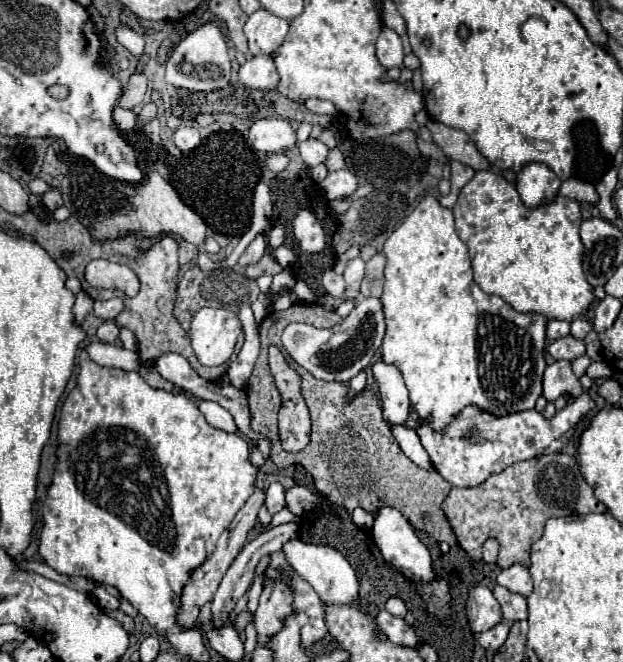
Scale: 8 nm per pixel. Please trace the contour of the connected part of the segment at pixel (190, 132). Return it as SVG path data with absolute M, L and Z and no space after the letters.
M179 125L173 133L173 141L175 145L183 151L183 153L189 153L193 151L199 143L201 143L201 137L199 137L199 131L195 127L189 127L189 125Z

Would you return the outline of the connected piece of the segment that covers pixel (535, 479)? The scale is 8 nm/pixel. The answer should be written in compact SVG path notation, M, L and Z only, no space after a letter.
M551 453L551 455L541 455L523 463L515 463L507 469L503 469L501 473L491 475L487 481L483 481L479 487L453 487L449 497L441 503L441 509L453 529L453 533L457 535L459 545L469 553L469 557L473 561L481 559L481 545L489 539L495 537L501 545L499 551L499 559L497 565L501 569L507 569L515 563L527 565L529 567L529 551L531 545L541 539L543 535L543 527L545 521L551 517L567 517L567 515L587 515L587 513L605 513L607 507L595 499L593 495L593 487L587 485L587 481L583 479L581 471L579 471L579 463L573 455L567 453Z

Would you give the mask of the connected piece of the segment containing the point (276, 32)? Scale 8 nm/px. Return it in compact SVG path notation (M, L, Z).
M259 9L249 15L245 23L245 37L249 41L251 55L271 55L285 39L289 23L267 9Z

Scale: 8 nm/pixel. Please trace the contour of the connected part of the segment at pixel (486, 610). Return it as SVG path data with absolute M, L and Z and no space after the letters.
M477 585L467 599L467 619L469 625L475 633L483 633L489 631L491 627L495 627L497 623L501 623L501 607L497 603L497 599L493 597L489 587Z

